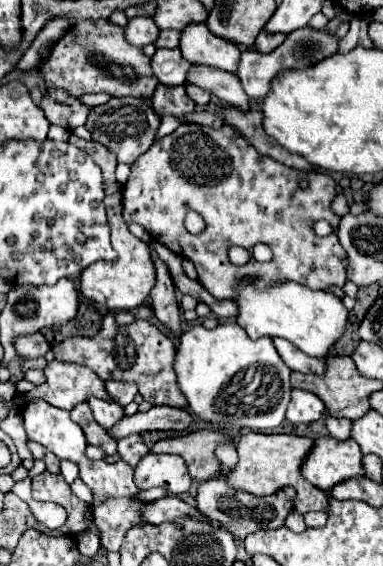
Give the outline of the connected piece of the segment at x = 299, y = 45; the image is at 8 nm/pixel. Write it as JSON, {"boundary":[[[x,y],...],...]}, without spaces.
{"boundary":[[[311,26],[299,28],[295,32],[291,32],[285,42],[275,48],[271,54],[261,54],[257,50],[243,50],[241,52],[241,60],[239,60],[239,70],[237,76],[245,88],[245,92],[249,94],[249,98],[257,98],[263,100],[269,94],[269,84],[271,80],[283,72],[283,70],[301,70],[301,68],[309,68],[313,64],[319,64],[321,60],[337,54],[339,50],[339,40],[329,34],[327,30],[315,30]]]}

